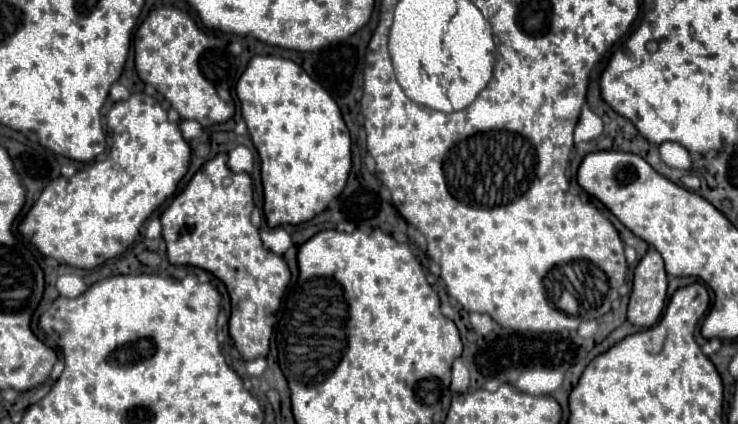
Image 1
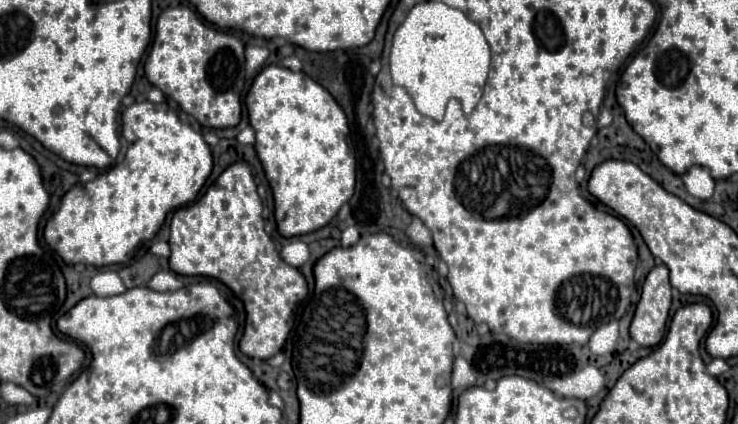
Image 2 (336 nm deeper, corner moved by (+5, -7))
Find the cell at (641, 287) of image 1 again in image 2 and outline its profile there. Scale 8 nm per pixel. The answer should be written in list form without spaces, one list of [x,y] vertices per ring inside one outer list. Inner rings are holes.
[[[656,265],[642,285],[642,295],[630,323],[630,337],[642,347],[654,347],[664,339],[672,303],[672,287],[666,265]]]

